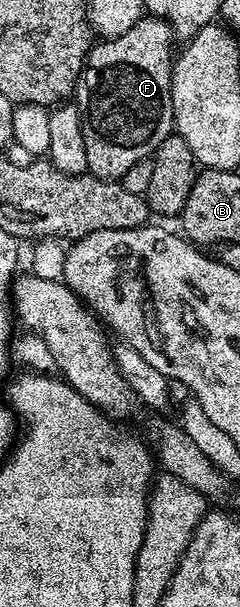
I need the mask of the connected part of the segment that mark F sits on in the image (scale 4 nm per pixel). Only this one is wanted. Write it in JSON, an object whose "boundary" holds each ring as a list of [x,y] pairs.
{"boundary":[[[141,17],[137,19],[135,25],[130,29],[126,29],[126,33],[122,33],[118,37],[114,37],[113,39],[106,39],[100,42],[97,42],[95,46],[89,50],[88,53],[88,61],[84,64],[84,71],[80,74],[80,82],[77,83],[76,89],[74,92],[74,102],[76,104],[76,108],[80,110],[80,116],[82,117],[82,137],[86,141],[86,165],[88,166],[87,174],[96,175],[100,179],[110,179],[113,181],[123,180],[124,174],[126,173],[126,169],[130,169],[130,165],[134,165],[138,161],[142,161],[143,159],[147,159],[153,155],[155,155],[156,150],[158,149],[158,145],[162,145],[162,141],[166,141],[166,137],[170,134],[173,134],[174,124],[172,121],[172,64],[174,62],[174,47],[172,51],[172,47],[170,43],[173,43],[174,36],[172,34],[171,27],[168,26],[167,23],[164,22],[163,19],[157,19],[155,17]]]}

